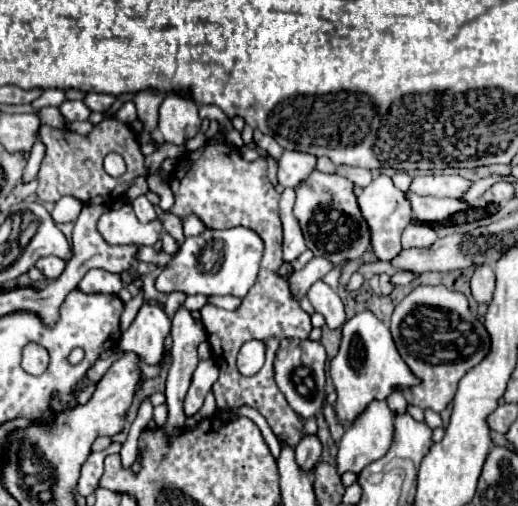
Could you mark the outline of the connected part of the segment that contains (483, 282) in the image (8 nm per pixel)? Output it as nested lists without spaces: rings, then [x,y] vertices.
[[[489,264],[475,266],[475,272],[471,276],[471,292],[473,292],[475,300],[489,302],[493,298],[493,290],[495,290],[493,268]]]

